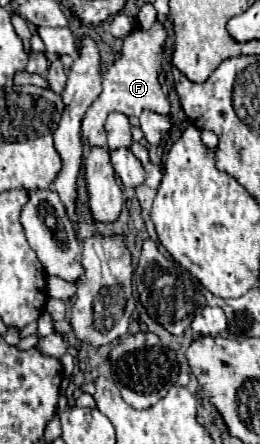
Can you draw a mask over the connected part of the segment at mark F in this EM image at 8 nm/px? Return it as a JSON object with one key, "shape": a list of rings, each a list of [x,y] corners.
{"shape":[[[156,22],[150,30],[136,28],[132,30],[122,44],[120,58],[116,58],[112,64],[108,64],[104,76],[102,76],[102,94],[96,98],[96,102],[88,108],[84,120],[82,120],[82,136],[88,140],[92,146],[106,146],[106,118],[110,112],[122,112],[128,118],[130,116],[140,116],[142,110],[152,110],[152,112],[170,112],[170,102],[162,92],[160,86],[160,74],[162,74],[162,52],[164,52],[164,42],[168,34],[166,28]]]}

